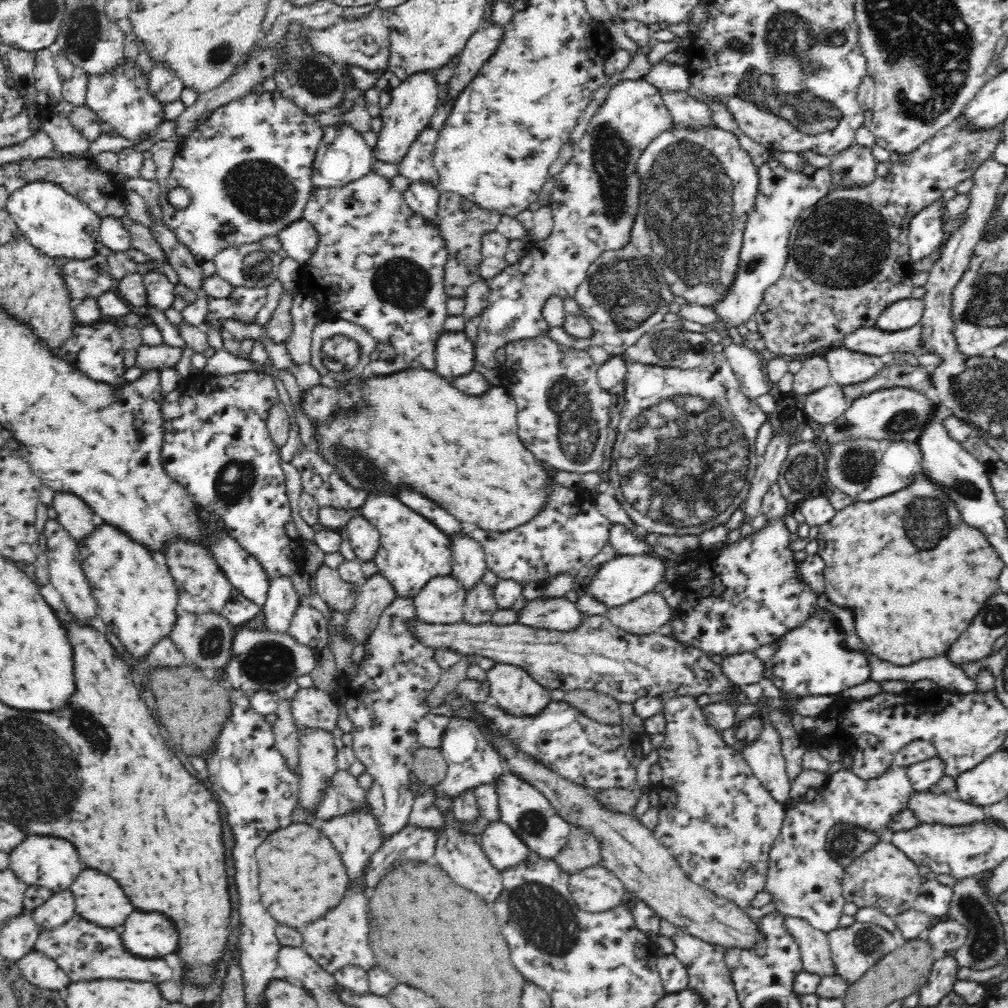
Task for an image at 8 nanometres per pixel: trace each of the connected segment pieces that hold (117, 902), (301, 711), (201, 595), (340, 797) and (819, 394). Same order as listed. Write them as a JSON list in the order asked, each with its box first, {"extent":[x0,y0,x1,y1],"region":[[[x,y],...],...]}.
[{"extent":[70,870,134,929],"region":[[[84,870],[76,878],[76,882],[70,886],[70,892],[75,898],[75,914],[79,914],[84,920],[102,928],[121,929],[128,915],[134,912],[132,904],[128,902],[128,898],[122,892],[122,888],[112,878],[96,872],[96,870]]]},{"extent":[289,688,338,732],"region":[[[302,688],[289,700],[291,715],[297,731],[317,728],[332,732],[338,726],[338,703],[333,696],[312,688]]]},{"extent":[163,540,233,615],"region":[[[176,540],[164,552],[163,561],[167,563],[170,574],[177,586],[180,613],[221,615],[233,587],[227,581],[223,572],[216,566],[214,559],[207,554],[203,542],[186,544],[183,540]]]},{"extent":[315,769,369,820],"region":[[[339,769],[332,776],[328,790],[316,808],[315,816],[332,820],[356,810],[369,808],[366,792],[367,790],[360,787],[357,778],[347,770]]]},{"extent":[803,382,850,425],"region":[[[833,382],[807,394],[803,411],[808,419],[826,425],[842,417],[850,405],[843,397],[840,385]]]}]

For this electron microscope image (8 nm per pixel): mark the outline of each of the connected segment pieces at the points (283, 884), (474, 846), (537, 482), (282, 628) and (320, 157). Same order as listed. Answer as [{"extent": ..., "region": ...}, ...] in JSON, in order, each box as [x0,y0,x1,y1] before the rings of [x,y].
[{"extent":[256,823,348,929],"region":[[[284,823],[280,832],[256,850],[260,866],[260,900],[278,925],[301,929],[310,922],[324,918],[348,886],[344,866],[323,832],[316,832],[309,823]]]},{"extent":[433,828,503,902],"region":[[[453,828],[443,829],[438,838],[435,847],[435,856],[433,862],[440,864],[450,877],[454,878],[454,882],[470,892],[476,892],[480,898],[484,898],[486,902],[494,902],[500,897],[503,890],[503,876],[500,870],[496,870],[490,861],[486,858],[482,845],[478,837],[468,833],[462,833]]]},{"extent":[300,368,550,532],"region":[[[408,368],[389,375],[364,375],[362,378],[352,379],[344,382],[330,382],[324,379],[323,382],[310,386],[310,388],[300,391],[300,409],[302,414],[310,420],[314,427],[313,440],[316,443],[317,455],[325,460],[326,464],[336,468],[336,472],[340,478],[352,488],[366,492],[368,496],[372,494],[382,494],[382,496],[400,496],[404,488],[420,492],[422,496],[426,496],[428,500],[436,502],[440,508],[452,512],[456,519],[462,522],[474,522],[478,528],[487,531],[502,532],[509,528],[514,528],[519,524],[528,522],[544,504],[549,493],[547,480],[550,479],[546,475],[546,471],[542,469],[540,461],[520,442],[517,433],[517,404],[515,400],[507,392],[506,386],[492,386],[486,394],[482,396],[468,396],[460,392],[447,379],[442,378],[435,371],[429,371],[418,368]]]},{"extent":[260,578,299,635],"region":[[[290,578],[272,580],[267,590],[267,599],[260,606],[264,614],[265,630],[280,635],[288,634],[299,605],[299,594]]]},{"extent":[313,126,374,188],"region":[[[328,126],[313,163],[313,188],[342,188],[374,172],[374,163],[372,148],[366,145],[362,134],[347,126]]]}]

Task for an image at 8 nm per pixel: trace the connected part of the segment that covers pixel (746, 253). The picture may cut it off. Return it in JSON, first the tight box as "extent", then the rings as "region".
{"extent":[714,158,832,327],"region":[[[771,158],[758,170],[759,189],[754,208],[745,224],[739,272],[730,294],[718,306],[714,306],[714,311],[726,320],[726,323],[735,327],[752,318],[764,290],[781,278],[789,258],[789,238],[794,224],[804,211],[814,207],[818,200],[828,195],[828,189],[832,188],[828,168],[817,171],[812,178],[808,178],[803,173],[786,170]]]}

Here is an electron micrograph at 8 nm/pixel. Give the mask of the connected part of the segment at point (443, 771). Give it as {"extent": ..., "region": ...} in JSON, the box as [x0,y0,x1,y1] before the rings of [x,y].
{"extent":[412,747,447,787],"region":[[[420,747],[414,754],[412,774],[418,786],[433,787],[447,775],[447,763],[439,749]]]}

